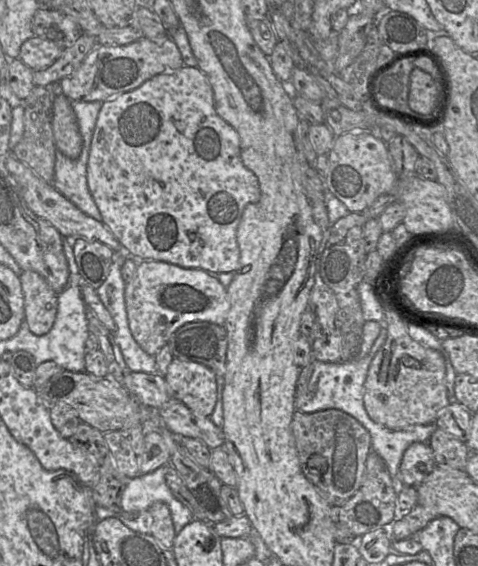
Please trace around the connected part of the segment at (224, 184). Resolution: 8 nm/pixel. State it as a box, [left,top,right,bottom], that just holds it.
[87,65,260,273]

